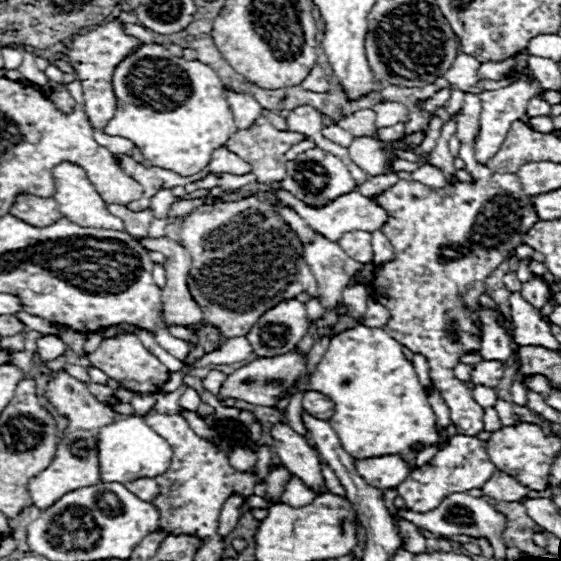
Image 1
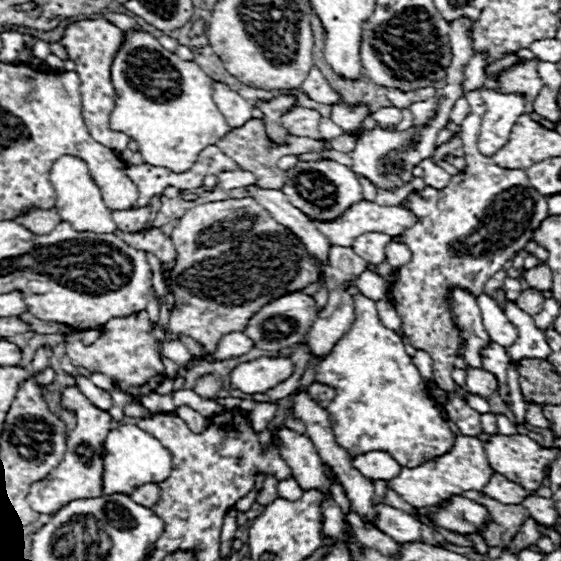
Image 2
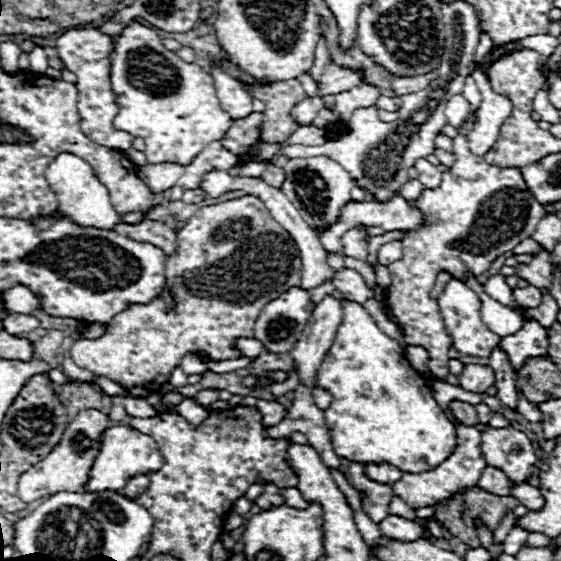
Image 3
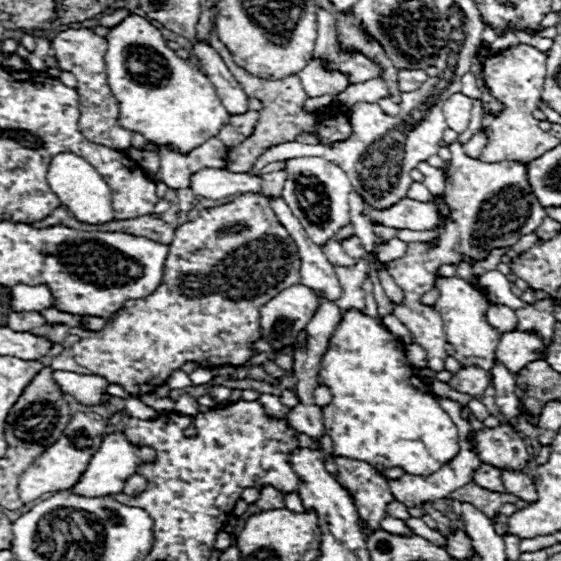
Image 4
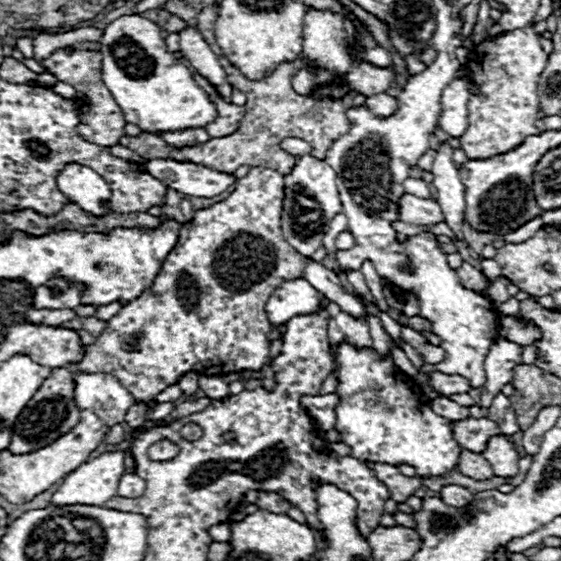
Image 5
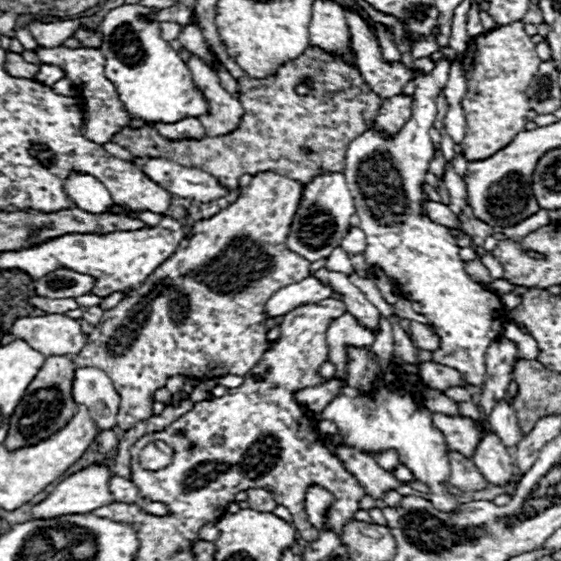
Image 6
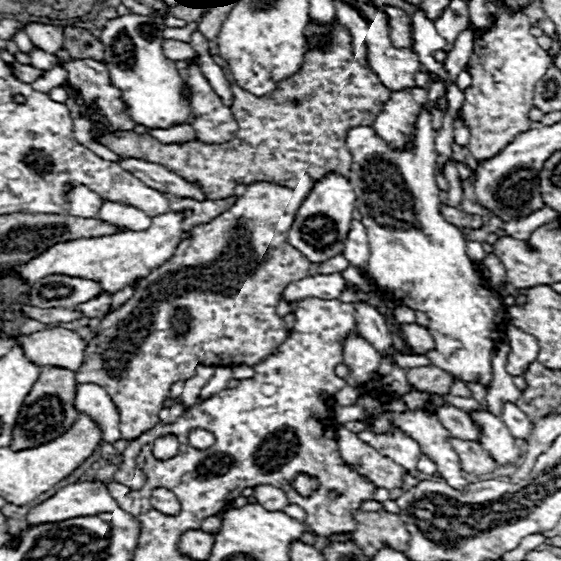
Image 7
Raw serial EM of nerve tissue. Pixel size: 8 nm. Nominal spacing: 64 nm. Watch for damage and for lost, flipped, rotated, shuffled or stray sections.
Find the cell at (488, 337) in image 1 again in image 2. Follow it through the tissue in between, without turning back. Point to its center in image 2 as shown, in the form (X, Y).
(496, 360)

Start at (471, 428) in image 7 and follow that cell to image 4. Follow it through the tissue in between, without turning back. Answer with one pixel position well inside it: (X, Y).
(500, 445)

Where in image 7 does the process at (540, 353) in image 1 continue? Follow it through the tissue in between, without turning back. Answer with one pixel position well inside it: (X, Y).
(548, 393)

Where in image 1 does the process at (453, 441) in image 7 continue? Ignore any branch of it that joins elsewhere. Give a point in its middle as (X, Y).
(501, 487)

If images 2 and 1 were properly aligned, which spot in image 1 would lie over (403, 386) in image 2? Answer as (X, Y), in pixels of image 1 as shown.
(400, 387)

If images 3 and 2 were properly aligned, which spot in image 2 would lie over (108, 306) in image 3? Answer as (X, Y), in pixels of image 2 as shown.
(102, 307)

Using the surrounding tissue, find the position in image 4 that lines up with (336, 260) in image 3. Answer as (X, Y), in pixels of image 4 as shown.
(336, 260)

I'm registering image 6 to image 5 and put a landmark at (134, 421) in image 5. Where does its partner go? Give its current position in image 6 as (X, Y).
(125, 421)

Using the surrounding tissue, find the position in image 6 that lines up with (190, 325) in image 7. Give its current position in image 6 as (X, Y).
(186, 321)

